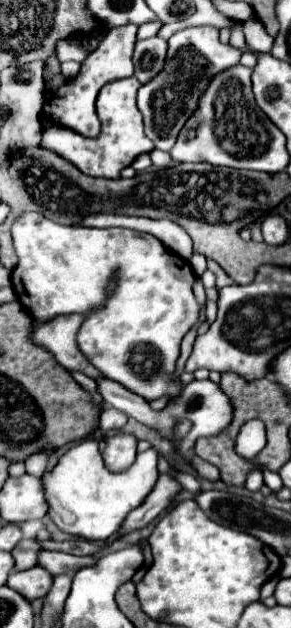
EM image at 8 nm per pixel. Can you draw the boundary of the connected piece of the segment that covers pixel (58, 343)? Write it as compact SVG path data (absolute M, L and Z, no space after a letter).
M59 316L57 320L51 320L51 324L37 324L33 320L33 340L45 346L49 352L53 352L57 362L69 372L83 372L93 380L105 378L79 352L75 342L79 326L81 326L81 316Z

